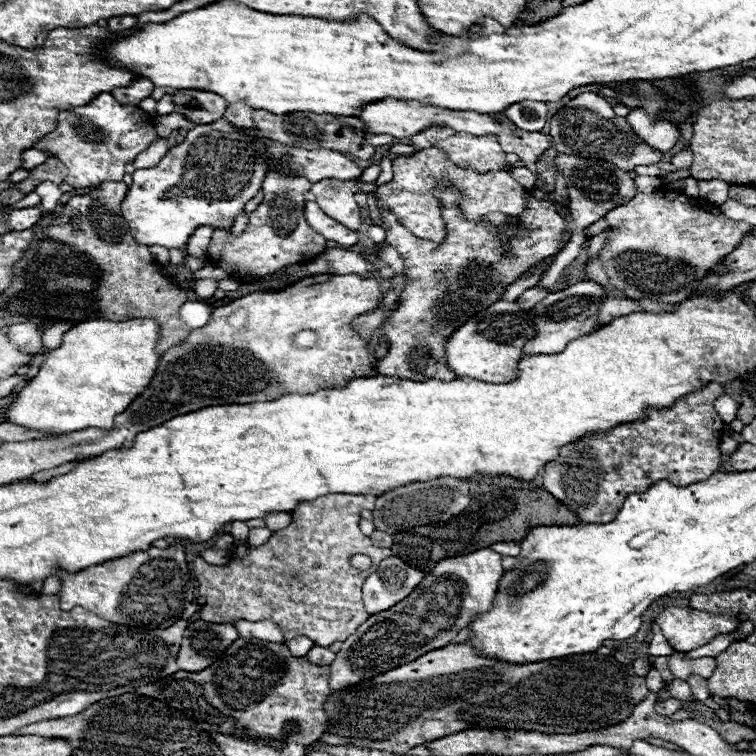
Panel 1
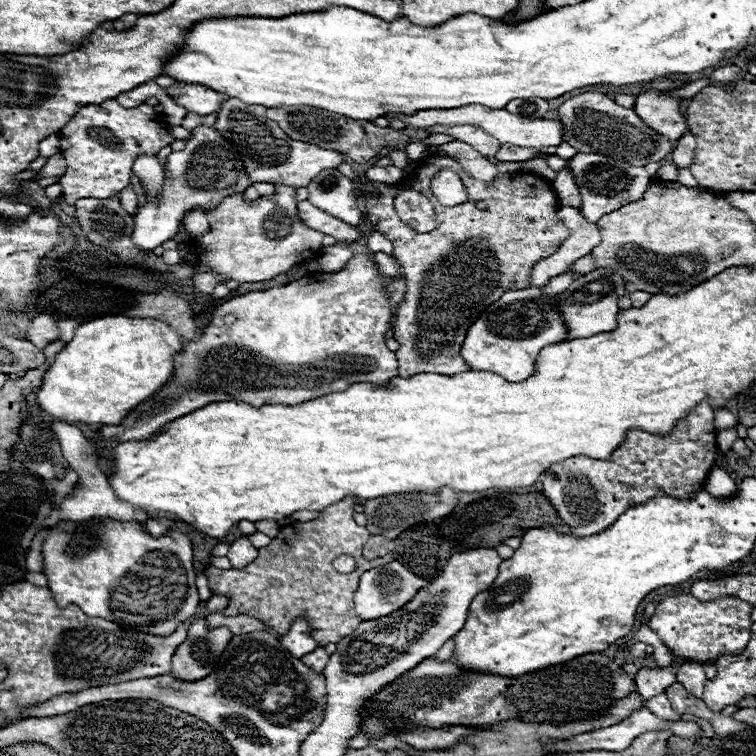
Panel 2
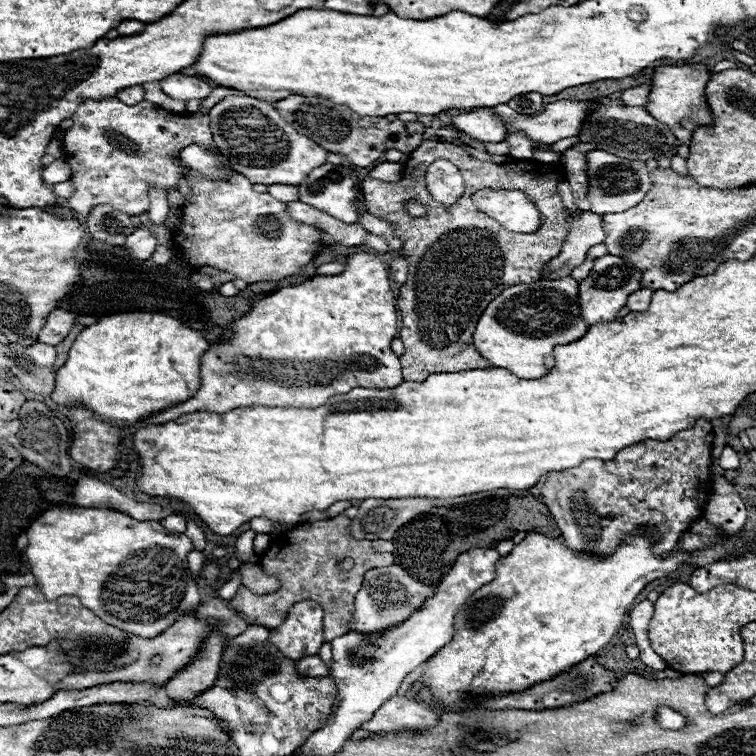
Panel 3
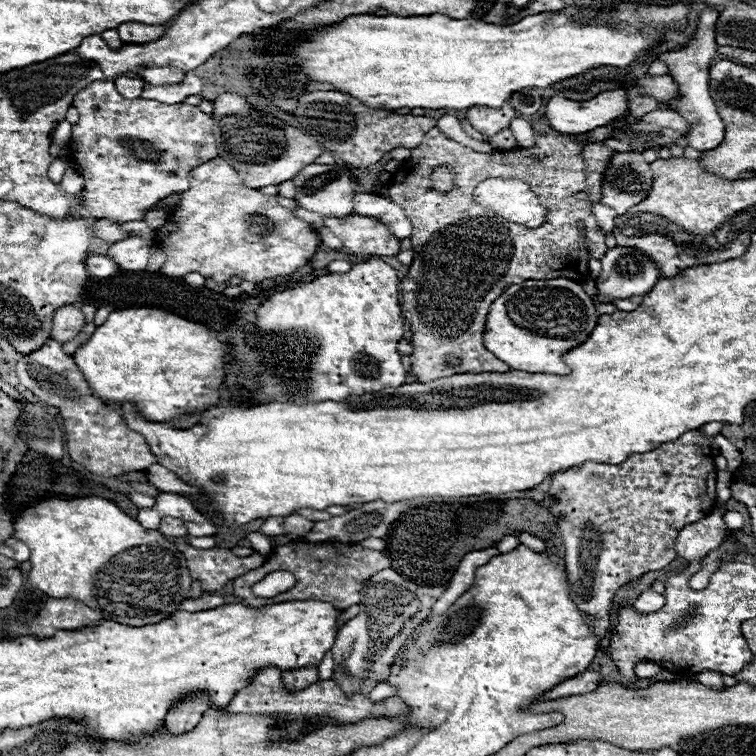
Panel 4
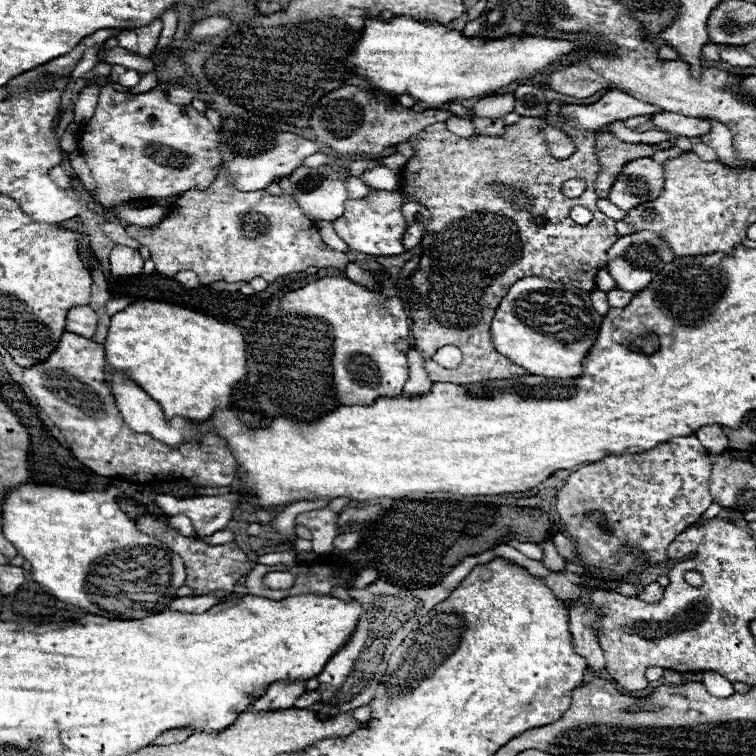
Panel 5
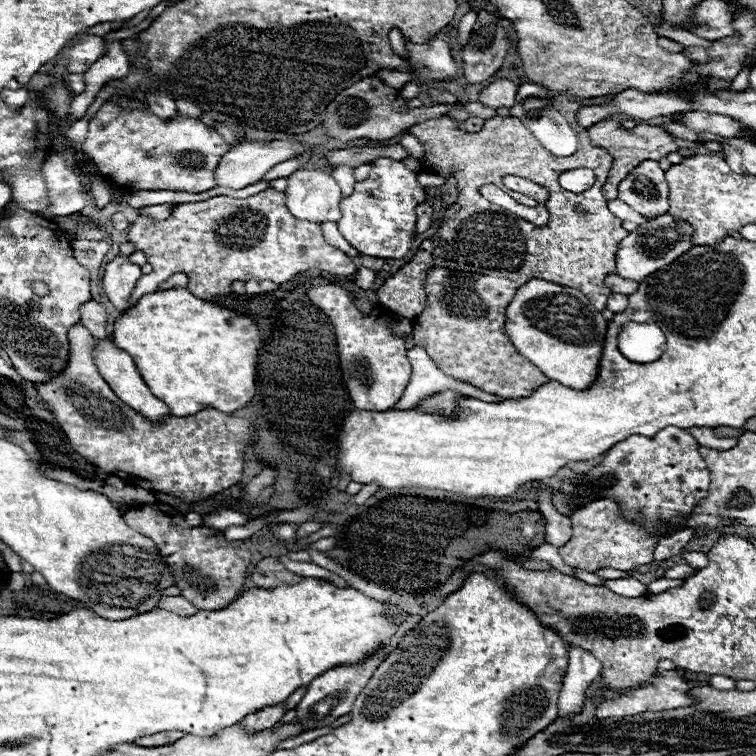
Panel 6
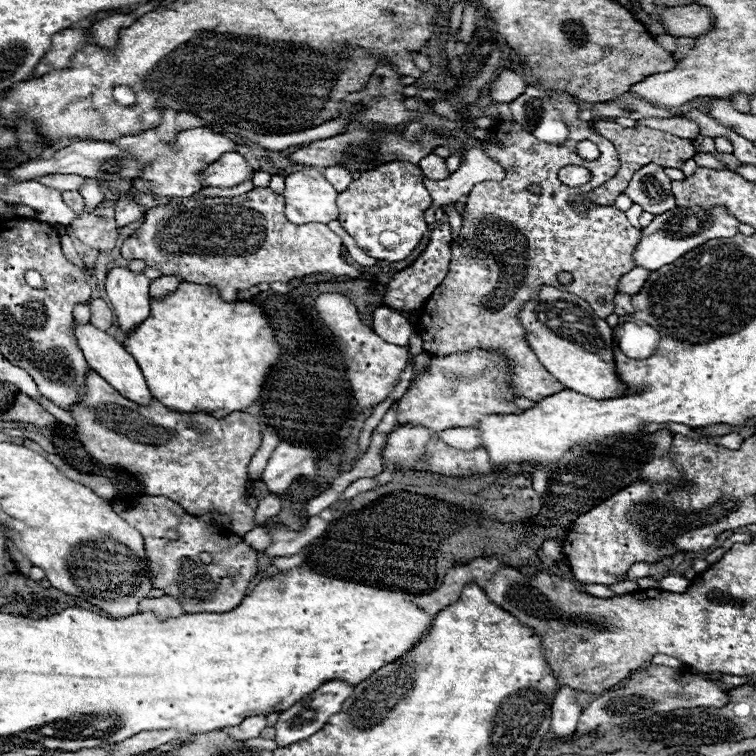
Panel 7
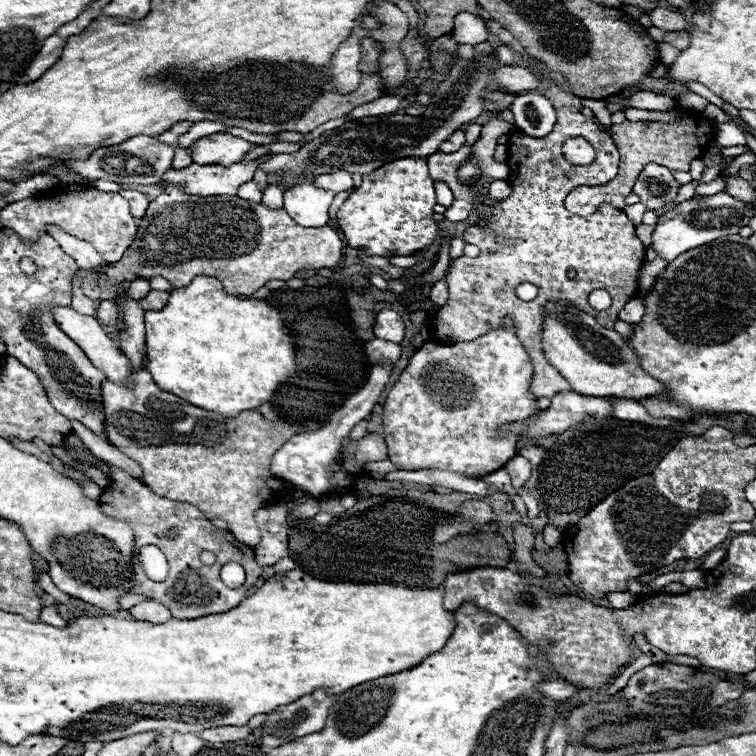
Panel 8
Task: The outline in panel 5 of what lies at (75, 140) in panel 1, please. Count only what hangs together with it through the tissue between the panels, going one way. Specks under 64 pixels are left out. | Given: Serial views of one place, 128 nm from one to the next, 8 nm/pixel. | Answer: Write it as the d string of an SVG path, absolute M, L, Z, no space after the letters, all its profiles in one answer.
M104 84L102 90L100 90L100 98L98 98L98 106L96 106L96 112L94 116L86 122L86 126L82 126L80 130L80 150L82 150L82 156L86 158L86 164L90 166L92 170L92 176L96 180L96 186L98 186L98 192L94 196L94 200L106 208L110 208L114 202L132 202L136 198L166 198L166 196L176 196L176 194L182 194L186 190L194 190L194 188L200 188L200 190L206 190L214 180L216 180L216 170L218 166L222 164L222 158L220 158L220 134L218 130L208 122L206 116L198 114L192 106L178 106L178 104L172 104L162 92L158 90L150 90L150 92L144 92L144 94L128 94L128 92L118 92L112 88L112 84Z

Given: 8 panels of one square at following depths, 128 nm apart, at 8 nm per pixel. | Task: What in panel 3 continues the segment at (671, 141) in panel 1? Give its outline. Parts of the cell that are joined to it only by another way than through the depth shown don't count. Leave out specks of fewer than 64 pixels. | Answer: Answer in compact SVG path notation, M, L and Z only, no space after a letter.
M692 62L692 64L680 64L680 66L658 66L654 70L652 78L652 92L646 102L646 110L656 116L656 120L672 126L672 132L682 144L692 142L692 136L696 128L700 126L712 126L712 110L706 102L706 84L710 80L710 70L704 62Z

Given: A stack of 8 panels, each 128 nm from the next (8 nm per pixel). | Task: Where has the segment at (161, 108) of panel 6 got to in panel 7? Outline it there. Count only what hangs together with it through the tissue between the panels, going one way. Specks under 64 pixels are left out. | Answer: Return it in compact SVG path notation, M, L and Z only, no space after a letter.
M164 110L162 112L162 124L156 128L156 134L166 144L174 144L174 140L176 140L176 124L174 124L174 120L176 120L176 112L174 110Z

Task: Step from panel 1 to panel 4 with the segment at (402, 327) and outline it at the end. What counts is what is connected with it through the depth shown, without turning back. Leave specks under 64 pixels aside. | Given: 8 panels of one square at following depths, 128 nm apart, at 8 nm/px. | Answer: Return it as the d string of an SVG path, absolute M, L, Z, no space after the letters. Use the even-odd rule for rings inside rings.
M546 116L532 124L536 144L532 148L514 148L514 150L494 150L494 152L476 152L466 148L448 136L444 136L438 128L432 128L418 148L412 148L412 156L394 170L390 184L382 186L380 194L388 196L392 202L400 204L408 218L412 220L412 244L414 244L414 260L410 264L408 274L400 282L402 290L402 310L404 318L412 330L412 344L414 352L412 358L412 372L416 374L418 382L432 382L444 376L454 374L480 374L480 372L508 372L510 366L498 360L492 352L486 350L482 334L486 316L490 312L492 302L510 286L522 280L548 280L548 278L570 278L582 282L588 278L588 260L594 256L602 260L604 252L608 250L604 240L604 232L598 226L596 216L592 214L592 204L586 200L576 200L576 192L586 192L586 174L584 174L584 160L582 150L584 142L576 136L566 136L562 132L552 132ZM450 166L454 174L454 186L448 192L438 192L430 184L430 174L440 168ZM486 178L516 178L526 182L538 196L540 204L546 208L546 220L538 228L524 228L520 224L504 222L496 218L496 214L488 214L478 204L474 204L474 188ZM578 222L584 222L584 236L580 234ZM448 354L456 354L462 362L458 366L446 366L444 358Z

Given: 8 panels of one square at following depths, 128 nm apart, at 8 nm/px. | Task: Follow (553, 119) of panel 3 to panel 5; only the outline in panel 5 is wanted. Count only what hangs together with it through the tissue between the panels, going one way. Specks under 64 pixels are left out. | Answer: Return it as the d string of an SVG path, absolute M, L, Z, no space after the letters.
M610 90L594 104L588 104L588 106L566 104L566 106L562 106L560 118L570 128L598 132L610 122L636 118L636 116L654 116L658 112L664 112L664 110L654 104L640 102L622 90Z

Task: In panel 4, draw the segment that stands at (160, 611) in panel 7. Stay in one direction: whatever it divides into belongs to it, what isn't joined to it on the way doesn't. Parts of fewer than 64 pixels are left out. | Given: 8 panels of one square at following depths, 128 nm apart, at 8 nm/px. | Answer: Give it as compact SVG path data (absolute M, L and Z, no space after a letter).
M208 594L208 596L200 596L200 598L188 598L184 602L180 602L180 610L186 612L202 612L202 610L210 610L216 606L224 606L224 598L216 596L216 594Z

